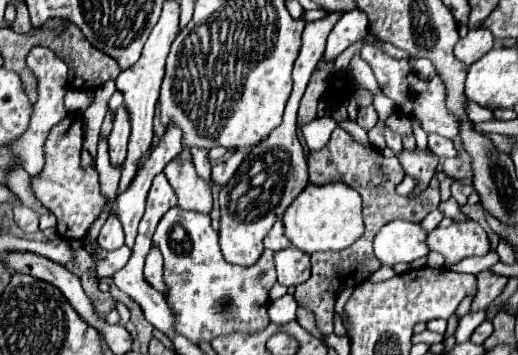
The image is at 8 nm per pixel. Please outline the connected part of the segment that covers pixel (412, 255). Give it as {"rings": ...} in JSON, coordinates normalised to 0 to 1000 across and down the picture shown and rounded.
{"rings":[[[757,620],[745,631],[722,676],[722,715],[737,744],[761,749],[768,738],[799,738],[822,721],[826,648],[792,620]]]}

